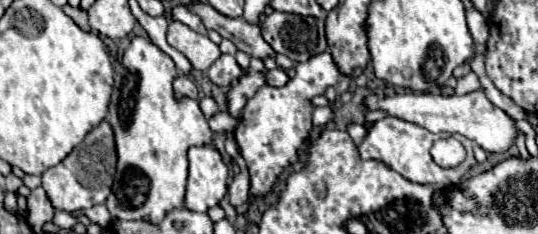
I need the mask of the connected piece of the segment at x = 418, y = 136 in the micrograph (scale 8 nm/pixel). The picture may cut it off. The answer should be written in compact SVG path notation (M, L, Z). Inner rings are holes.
M384 117L376 123L370 125L364 141L360 143L360 157L362 159L378 159L378 161L384 161L388 167L392 167L394 171L398 171L402 177L406 177L408 181L414 181L414 183L422 183L422 185L432 185L432 187L438 187L440 191L442 189L452 189L452 187L458 187L464 179L464 175L476 165L476 159L474 159L474 143L464 139L462 137L462 143L466 143L466 161L454 169L442 169L438 167L432 157L430 157L430 147L436 139L440 137L450 137L448 133L430 133L426 131L424 127L416 125L416 123L408 123L408 121L402 121L398 117Z

